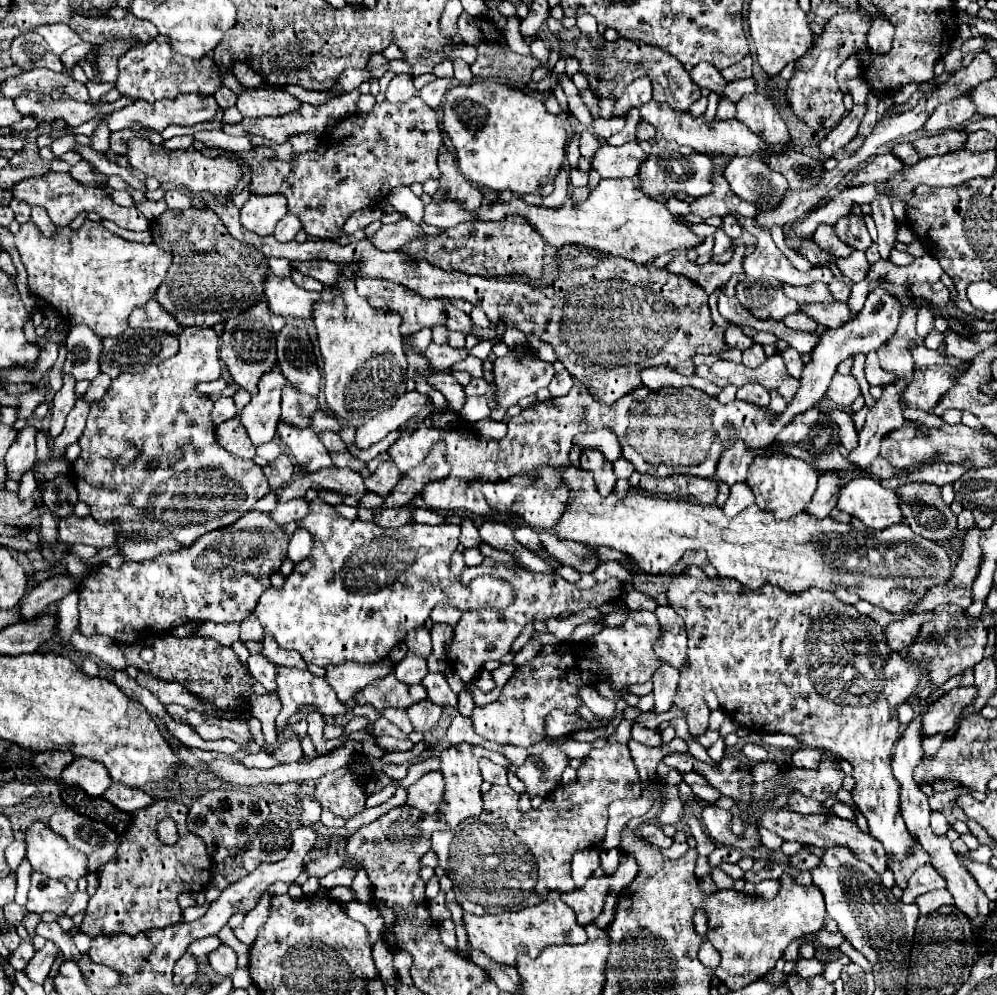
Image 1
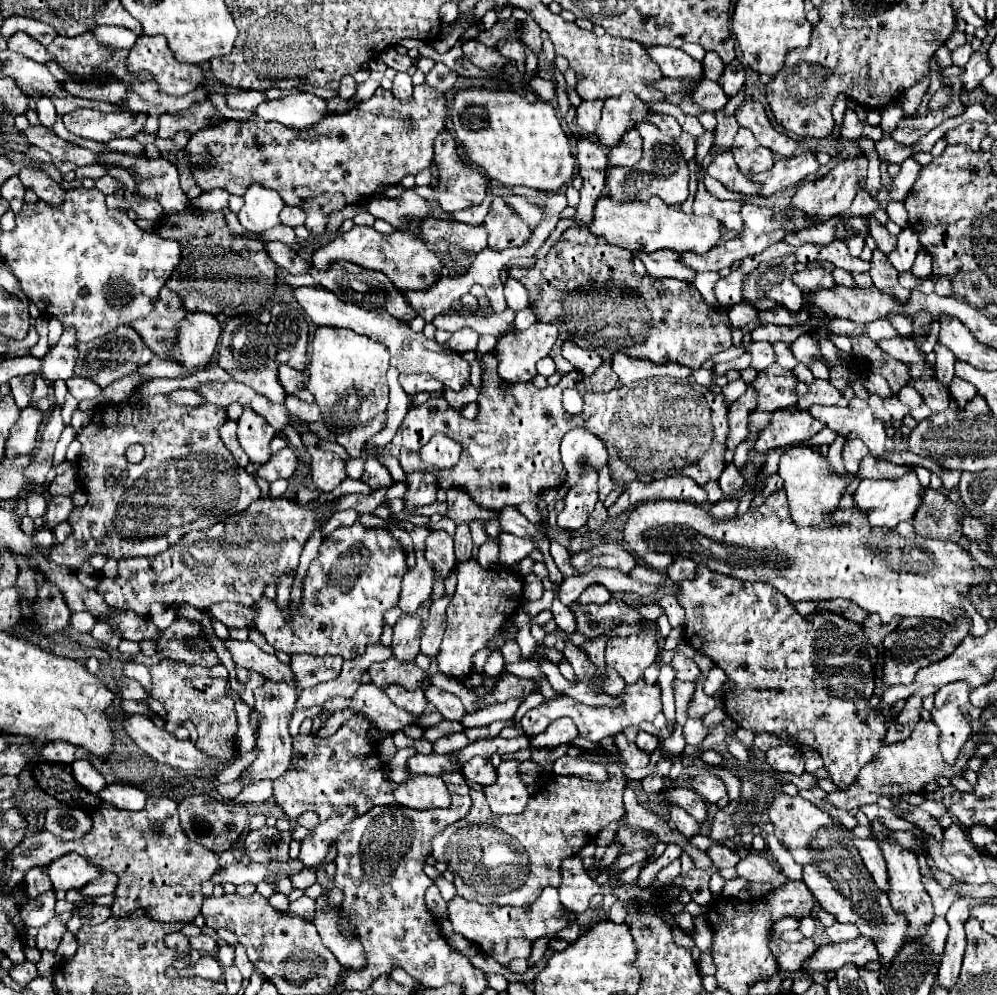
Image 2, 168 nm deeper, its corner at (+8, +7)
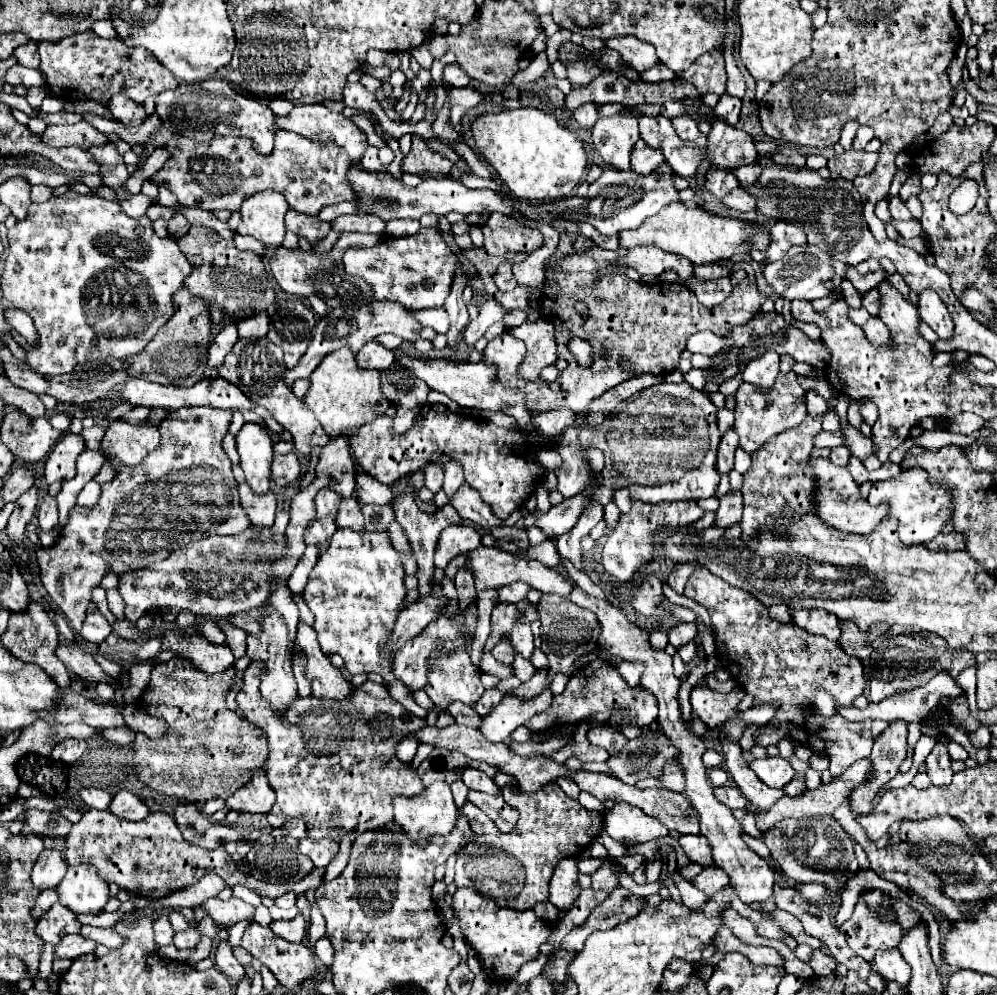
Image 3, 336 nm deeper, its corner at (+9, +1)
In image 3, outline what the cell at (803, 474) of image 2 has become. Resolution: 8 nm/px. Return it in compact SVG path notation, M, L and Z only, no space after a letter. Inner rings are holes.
M814 458L808 462L808 466L814 468L818 482L816 482L816 504L818 504L818 516L826 520L830 526L842 530L842 532L854 532L854 534L870 534L876 524L882 522L882 518L888 516L886 504L872 506L868 500L860 496L860 486L850 476L848 468L834 466L828 458Z

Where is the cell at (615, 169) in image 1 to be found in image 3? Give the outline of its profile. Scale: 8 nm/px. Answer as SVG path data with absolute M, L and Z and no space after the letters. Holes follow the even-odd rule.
M638 140L636 142L636 148L632 152L632 170L638 172L638 174L650 174L654 172L656 168L660 168L664 162L664 156L662 152L658 152L656 148L650 148L646 146L644 140Z

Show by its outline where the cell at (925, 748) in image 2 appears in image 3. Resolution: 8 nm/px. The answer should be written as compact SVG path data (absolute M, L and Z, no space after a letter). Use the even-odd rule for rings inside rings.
M862 758L858 762L854 762L846 772L842 772L842 776L838 778L832 778L828 784L820 784L818 788L814 790L804 790L800 796L784 796L780 798L776 804L772 804L768 810L764 812L756 812L754 814L754 820L756 820L756 828L760 832L766 832L770 828L774 828L780 820L784 818L810 818L810 816L830 816L840 804L846 804L848 806L848 800L850 800L850 792L854 786L862 784L868 774L870 774L870 760L868 758Z

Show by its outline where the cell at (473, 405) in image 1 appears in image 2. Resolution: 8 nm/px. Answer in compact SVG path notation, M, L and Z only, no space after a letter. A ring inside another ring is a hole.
M287 286L287 288L291 292L291 296L297 300L297 304L305 310L305 314L313 320L313 324L345 326L345 328L355 330L357 334L365 334L369 338L385 342L391 352L391 366L395 366L401 374L427 372L427 374L439 378L451 390L461 390L469 382L469 364L459 354L453 354L445 346L439 346L435 340L425 338L423 332L413 332L407 322L401 322L387 312L385 314L371 312L371 310L365 310L351 302L345 302L335 292L325 290L325 288L315 288L315 286Z

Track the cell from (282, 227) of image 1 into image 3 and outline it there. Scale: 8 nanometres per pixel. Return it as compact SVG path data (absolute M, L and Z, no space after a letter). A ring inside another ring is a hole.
M290 208L286 214L286 228L298 236L308 238L308 242L314 244L330 232L330 222L322 222L316 216L302 216L300 212L294 212Z

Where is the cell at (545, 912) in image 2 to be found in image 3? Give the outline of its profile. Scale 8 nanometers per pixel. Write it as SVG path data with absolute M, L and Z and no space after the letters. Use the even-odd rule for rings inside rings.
M458 888L452 900L452 908L460 918L460 928L468 944L480 954L484 968L497 970L497 973L486 973L489 976L504 975L511 979L520 970L522 964L534 960L540 954L540 946L548 942L552 930L550 924L540 920L532 910L520 912L512 908L500 908L494 900L482 896L474 888Z

